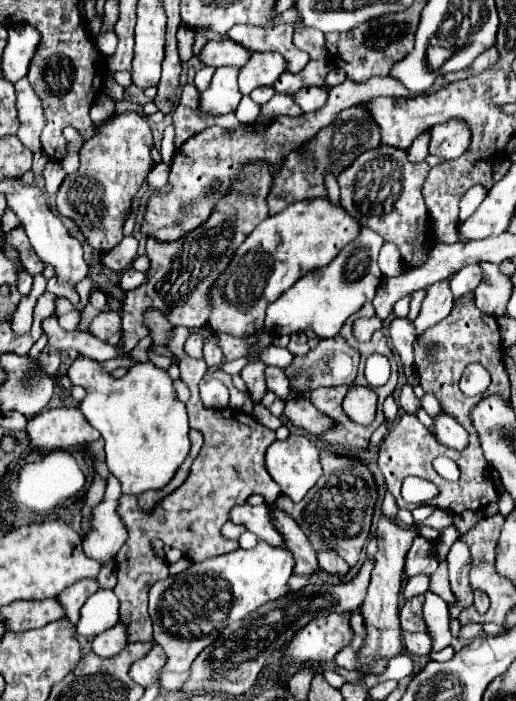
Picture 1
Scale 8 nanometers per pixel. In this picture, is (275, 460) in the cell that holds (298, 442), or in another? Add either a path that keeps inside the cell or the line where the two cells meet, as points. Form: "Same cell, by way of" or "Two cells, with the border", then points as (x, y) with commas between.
Same cell, by way of (286, 454)

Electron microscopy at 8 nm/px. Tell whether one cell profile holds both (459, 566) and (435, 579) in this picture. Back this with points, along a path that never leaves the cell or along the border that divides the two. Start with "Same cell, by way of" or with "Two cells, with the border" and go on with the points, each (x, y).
Two cells, with the border (445, 560), (449, 568), (450, 588), (452, 589), (455, 598), (455, 604), (449, 606)

